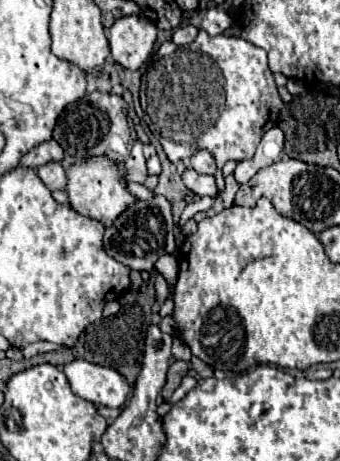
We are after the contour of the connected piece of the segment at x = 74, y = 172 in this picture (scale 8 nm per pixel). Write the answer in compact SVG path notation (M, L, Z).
M97 156L97 158L87 158L81 164L73 164L67 168L67 196L69 204L75 212L89 216L93 220L99 220L105 228L109 228L131 204L135 204L135 198L125 190L121 178L125 178L125 172L109 158Z

